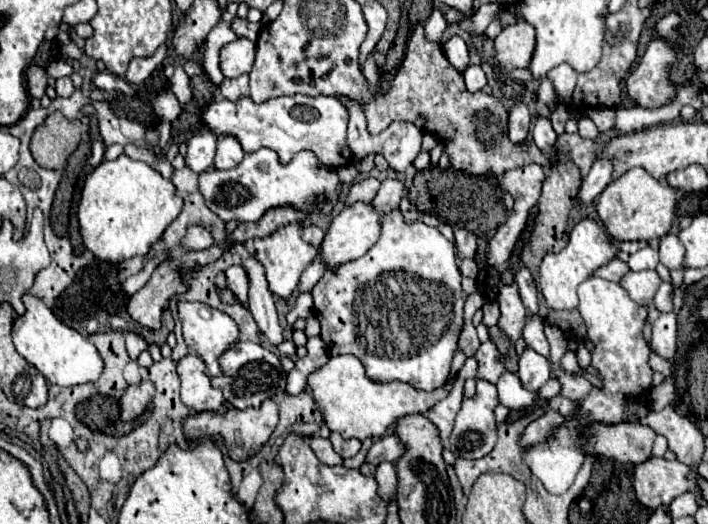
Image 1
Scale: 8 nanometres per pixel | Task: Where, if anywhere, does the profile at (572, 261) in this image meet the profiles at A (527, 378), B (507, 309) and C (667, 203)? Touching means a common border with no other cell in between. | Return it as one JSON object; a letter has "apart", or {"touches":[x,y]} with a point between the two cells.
{"A":"apart","B":"apart","C":{"touches":[607,232]}}

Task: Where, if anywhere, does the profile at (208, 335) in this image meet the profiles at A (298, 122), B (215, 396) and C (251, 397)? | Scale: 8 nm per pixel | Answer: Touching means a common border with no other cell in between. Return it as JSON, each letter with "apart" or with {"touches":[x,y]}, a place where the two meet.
{"A":"apart","B":{"touches":[203,363]},"C":{"touches":[219,364]}}

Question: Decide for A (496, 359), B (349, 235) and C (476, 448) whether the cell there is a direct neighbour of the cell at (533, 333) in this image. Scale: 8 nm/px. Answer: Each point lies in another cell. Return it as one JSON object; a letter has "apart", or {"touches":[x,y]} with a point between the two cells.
{"A":"apart","B":"apart","C":"apart"}

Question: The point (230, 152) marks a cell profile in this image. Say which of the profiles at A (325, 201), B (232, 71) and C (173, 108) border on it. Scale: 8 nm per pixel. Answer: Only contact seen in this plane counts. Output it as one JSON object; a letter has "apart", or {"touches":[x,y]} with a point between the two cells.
{"A":{"touches":[230,167]},"B":"apart","C":"apart"}

